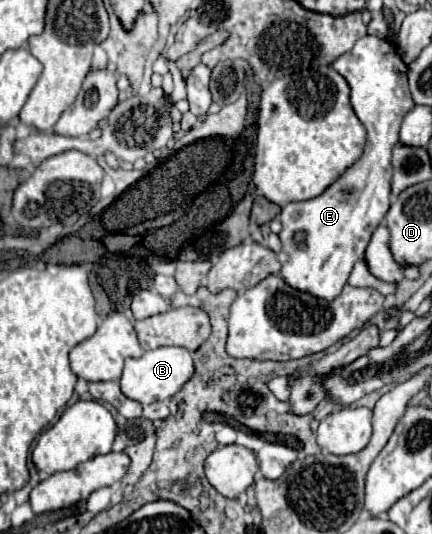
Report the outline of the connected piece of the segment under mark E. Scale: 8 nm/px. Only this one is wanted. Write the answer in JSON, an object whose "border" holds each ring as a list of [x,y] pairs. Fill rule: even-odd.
{"border":[[[367,34],[353,46],[351,52],[339,56],[331,66],[351,86],[351,106],[367,128],[367,144],[361,158],[321,196],[283,206],[279,214],[279,220],[283,222],[283,230],[279,234],[283,248],[277,254],[281,262],[281,276],[289,286],[325,300],[333,300],[347,284],[353,264],[363,258],[373,230],[389,210],[391,150],[395,142],[399,142],[401,118],[415,106],[409,94],[407,66],[395,54],[389,40],[379,40],[377,36]],[[295,230],[307,232],[305,250],[297,248],[293,240]]]}

